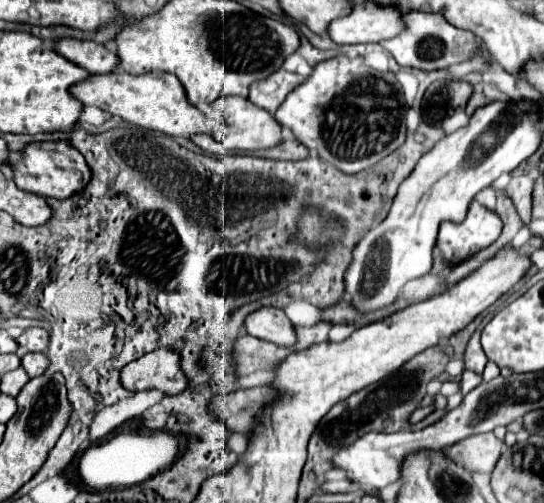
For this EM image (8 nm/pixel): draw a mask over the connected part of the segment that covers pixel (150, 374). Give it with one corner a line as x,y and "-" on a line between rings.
155,349
121,369
121,383
127,391
159,389
163,393
181,393
187,379
179,369
179,355
171,349

